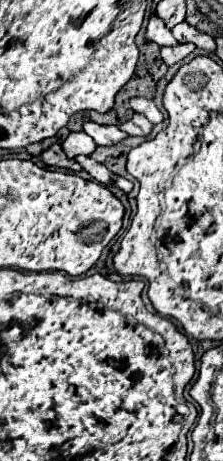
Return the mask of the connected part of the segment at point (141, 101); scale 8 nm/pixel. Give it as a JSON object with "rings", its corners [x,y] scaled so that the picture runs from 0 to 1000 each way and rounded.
{"rings":[[[605,210],[605,215],[587,215],[578,223],[587,223],[596,241],[614,241],[614,245],[650,249],[650,254],[659,254],[686,271],[731,262],[731,245],[704,236],[704,228],[695,228],[677,215],[650,215],[650,210]]]}

